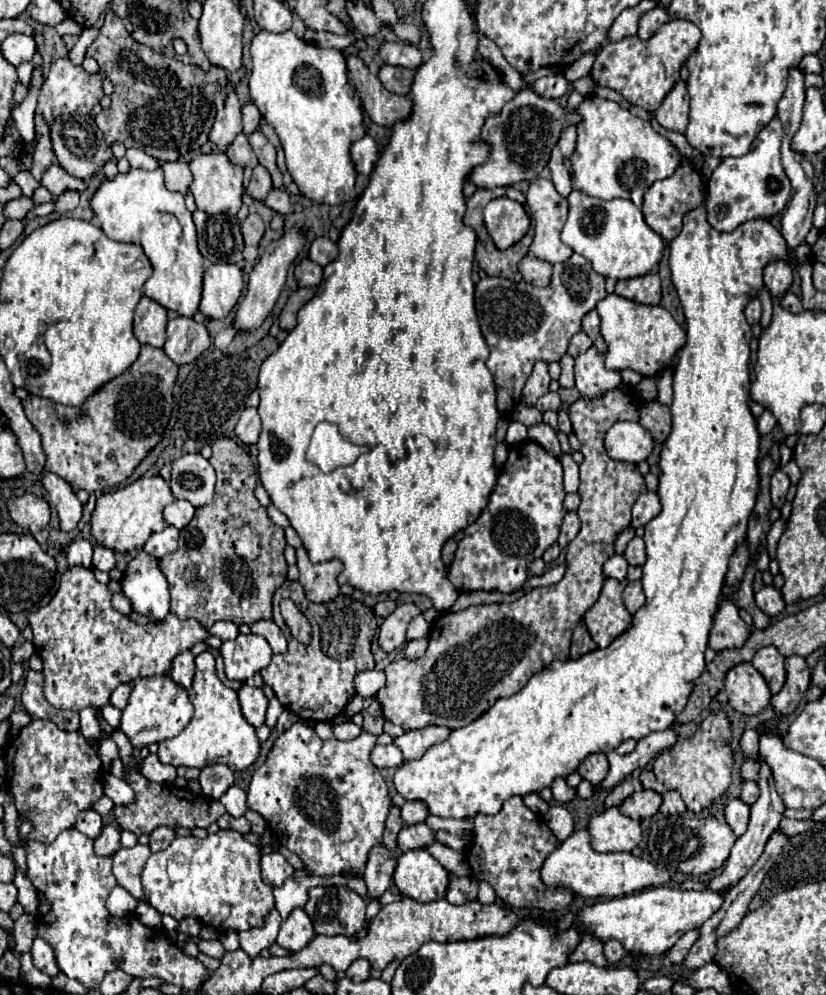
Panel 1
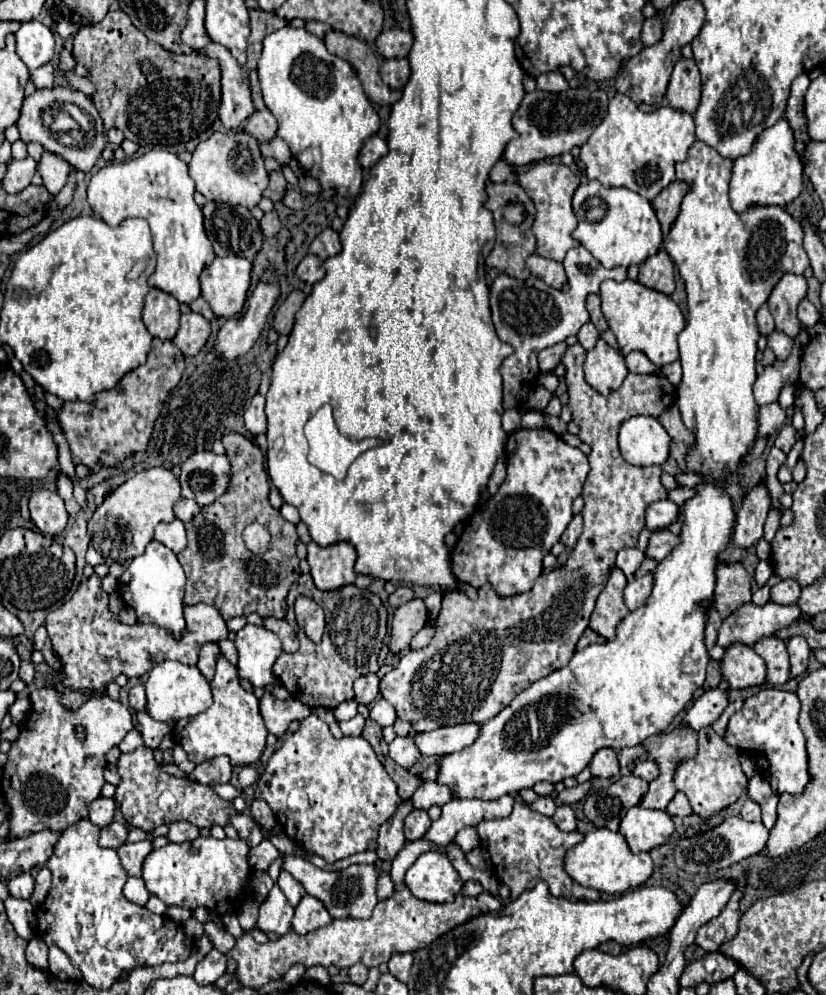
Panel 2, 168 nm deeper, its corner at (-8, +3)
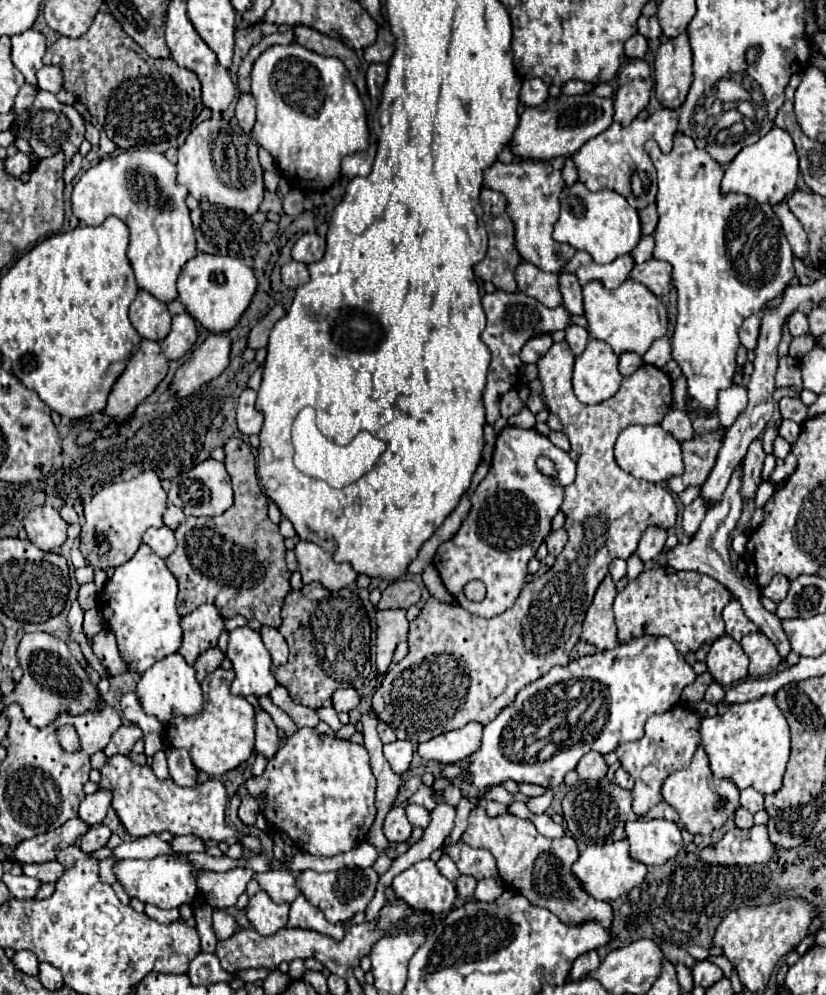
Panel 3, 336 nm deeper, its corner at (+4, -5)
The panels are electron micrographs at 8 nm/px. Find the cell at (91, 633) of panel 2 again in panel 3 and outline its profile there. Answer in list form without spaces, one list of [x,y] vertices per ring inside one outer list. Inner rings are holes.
[[[204,603],[192,613],[184,615],[180,627],[184,637],[178,653],[188,661],[188,665],[194,665],[200,653],[216,647],[216,641],[224,629],[224,619],[218,615],[214,605]]]

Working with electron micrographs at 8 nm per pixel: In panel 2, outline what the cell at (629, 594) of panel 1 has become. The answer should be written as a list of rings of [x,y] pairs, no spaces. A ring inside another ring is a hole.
[[[646,573],[642,577],[636,577],[634,581],[630,581],[624,589],[624,603],[630,611],[636,611],[640,605],[644,605],[644,601],[650,597],[654,587],[654,573]]]

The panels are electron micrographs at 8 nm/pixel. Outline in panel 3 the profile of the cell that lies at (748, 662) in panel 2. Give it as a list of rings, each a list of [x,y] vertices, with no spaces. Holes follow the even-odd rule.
[[[722,635],[712,643],[706,665],[712,679],[722,687],[730,687],[748,677],[748,655],[728,635]]]

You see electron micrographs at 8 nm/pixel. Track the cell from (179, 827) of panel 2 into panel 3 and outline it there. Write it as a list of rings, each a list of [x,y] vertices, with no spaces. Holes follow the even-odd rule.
[[[176,835],[168,845],[176,853],[202,853],[204,851],[204,843],[196,835]]]

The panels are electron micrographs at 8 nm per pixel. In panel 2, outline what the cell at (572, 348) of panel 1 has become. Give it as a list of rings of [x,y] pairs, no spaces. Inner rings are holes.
[[[584,323],[576,337],[578,337],[578,343],[588,351],[588,349],[592,349],[596,345],[600,335],[598,335],[598,329],[594,327],[594,323]]]

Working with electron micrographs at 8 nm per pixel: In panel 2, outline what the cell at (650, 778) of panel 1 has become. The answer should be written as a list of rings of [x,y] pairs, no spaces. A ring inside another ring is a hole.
[[[640,759],[640,761],[636,761],[636,767],[632,773],[644,781],[652,781],[658,775],[658,767],[652,759]]]

